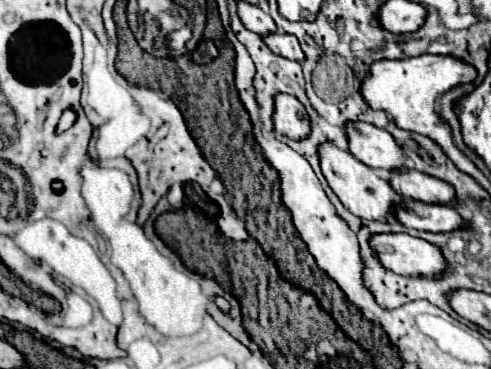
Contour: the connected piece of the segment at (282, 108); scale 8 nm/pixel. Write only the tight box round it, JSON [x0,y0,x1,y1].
[273,94,311,140]

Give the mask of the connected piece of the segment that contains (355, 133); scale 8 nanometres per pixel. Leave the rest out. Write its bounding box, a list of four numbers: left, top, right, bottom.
[347,122,405,172]

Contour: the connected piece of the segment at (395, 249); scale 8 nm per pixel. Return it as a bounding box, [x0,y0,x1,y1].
[371,234,447,278]

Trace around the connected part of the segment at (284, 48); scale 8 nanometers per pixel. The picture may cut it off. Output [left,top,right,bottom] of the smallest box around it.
[265,32,305,62]

